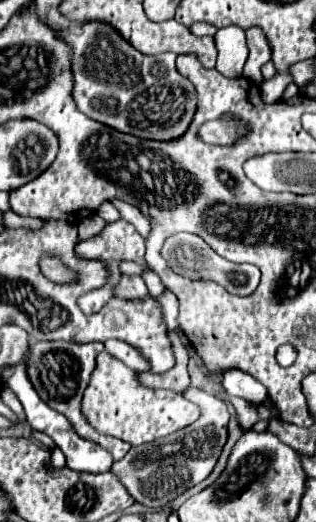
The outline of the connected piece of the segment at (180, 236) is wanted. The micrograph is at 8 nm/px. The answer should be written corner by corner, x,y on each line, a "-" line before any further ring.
177,233
177,235
169,237
163,245
161,255
165,257
167,265
171,269
175,269
175,273
187,275
189,279
213,279
233,295
251,295
259,285
261,271
255,265
231,263
231,261
219,257
215,251
211,251
211,247
203,239
199,239
197,235
191,235
191,233

